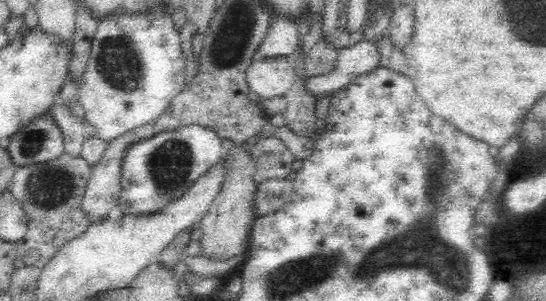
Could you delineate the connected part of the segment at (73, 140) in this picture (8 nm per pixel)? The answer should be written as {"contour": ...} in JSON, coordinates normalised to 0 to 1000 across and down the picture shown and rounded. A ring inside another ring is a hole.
{"contour":[[[110,339],[97,349],[92,369],[115,439],[117,502],[137,522],[148,518],[154,468],[159,458],[154,449],[148,399],[141,385],[134,385],[126,362]]]}

